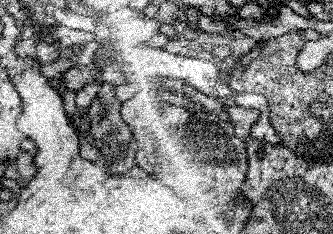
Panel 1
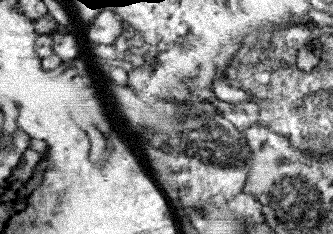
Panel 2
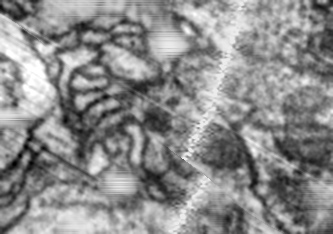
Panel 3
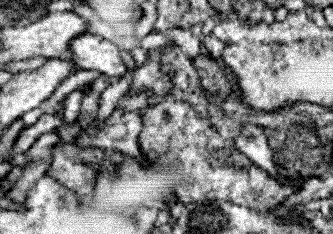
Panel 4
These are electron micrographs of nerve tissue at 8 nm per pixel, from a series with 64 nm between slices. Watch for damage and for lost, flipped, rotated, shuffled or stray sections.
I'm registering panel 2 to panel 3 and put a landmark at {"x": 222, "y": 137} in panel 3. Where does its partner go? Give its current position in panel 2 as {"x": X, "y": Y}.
{"x": 228, "y": 139}

